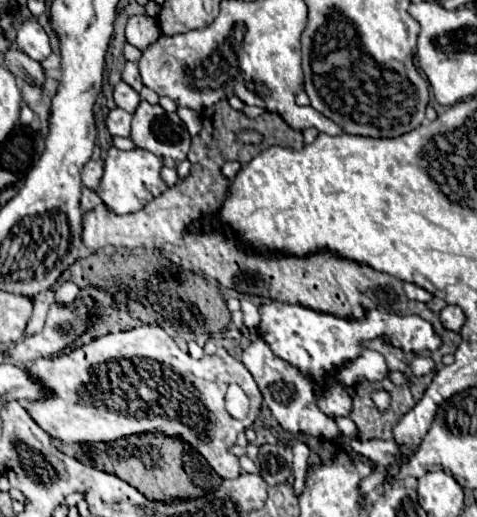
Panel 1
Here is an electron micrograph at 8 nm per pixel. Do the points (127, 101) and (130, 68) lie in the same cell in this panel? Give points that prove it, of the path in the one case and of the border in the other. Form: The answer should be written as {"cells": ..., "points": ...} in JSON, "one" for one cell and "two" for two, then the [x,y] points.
{"cells":"two","points":[[122,80],[125,81],[127,85],[130,85],[135,91],[139,92]]}

